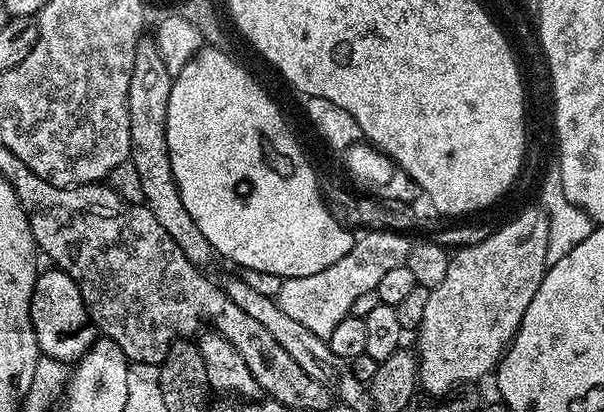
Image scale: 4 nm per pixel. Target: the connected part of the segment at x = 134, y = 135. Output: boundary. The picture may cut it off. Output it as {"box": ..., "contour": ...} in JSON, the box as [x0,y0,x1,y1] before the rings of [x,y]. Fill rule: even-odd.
{"box":[129,39,217,270],"contour":[[[140,39],[137,54],[133,60],[133,74],[129,78],[129,134],[131,135],[131,164],[137,166],[137,174],[141,174],[142,203],[161,222],[161,227],[181,246],[181,254],[193,262],[193,266],[207,270],[217,260],[215,247],[201,234],[197,222],[185,210],[185,202],[181,202],[181,194],[177,190],[177,182],[173,178],[173,166],[169,162],[169,146],[167,145],[167,111],[169,110],[169,94],[173,77],[165,68],[165,58],[161,58],[161,50],[154,39]]]}

